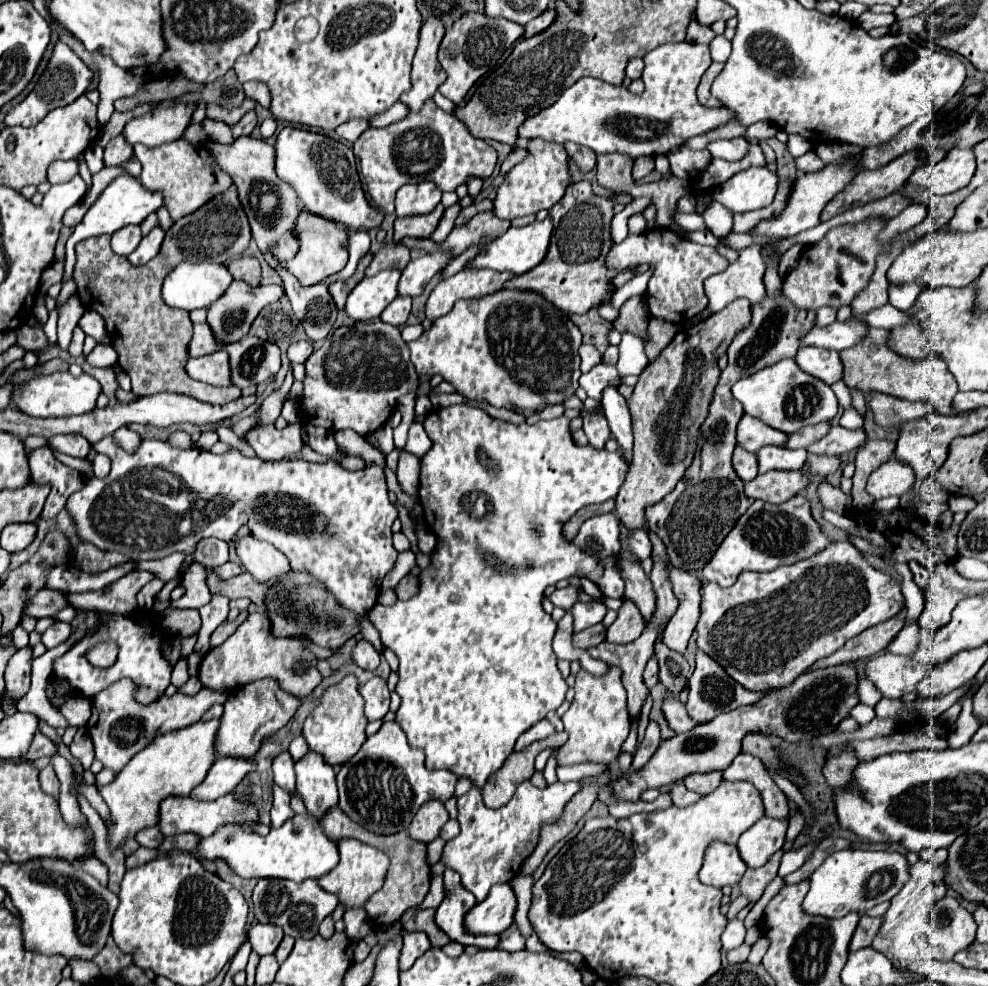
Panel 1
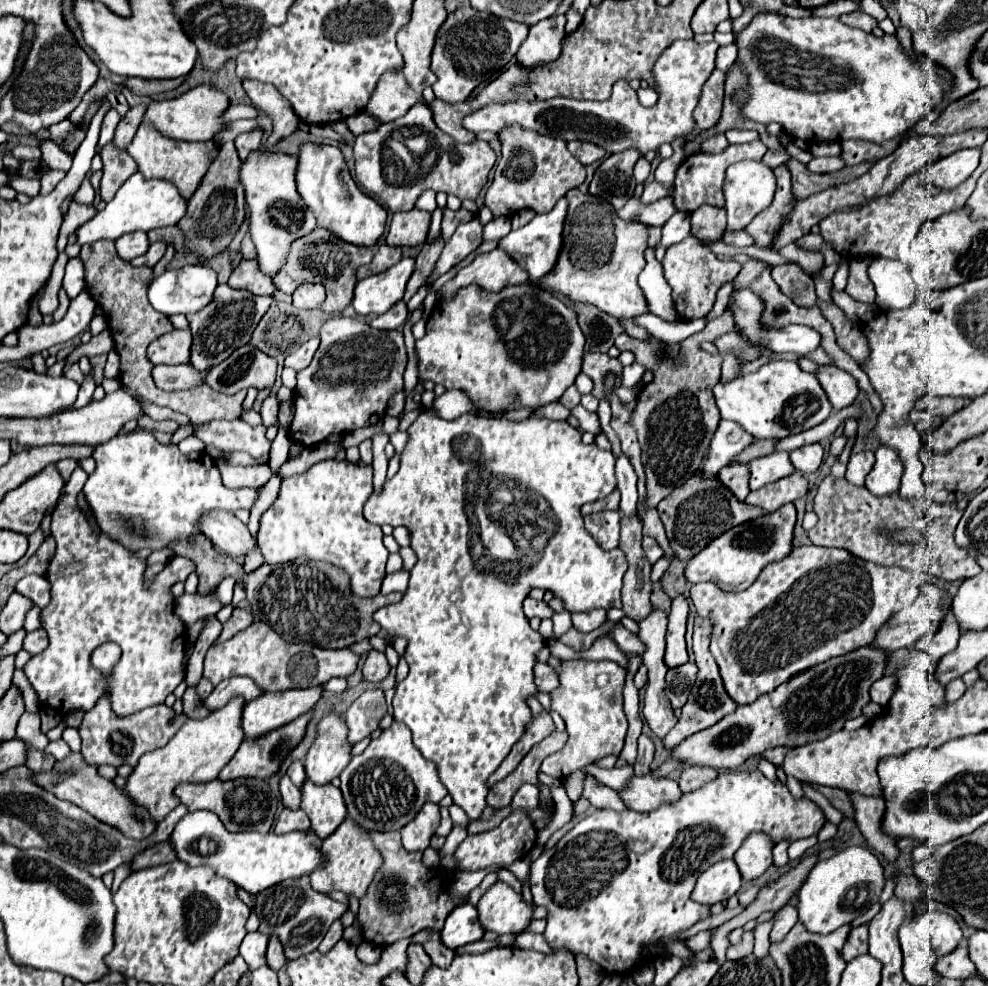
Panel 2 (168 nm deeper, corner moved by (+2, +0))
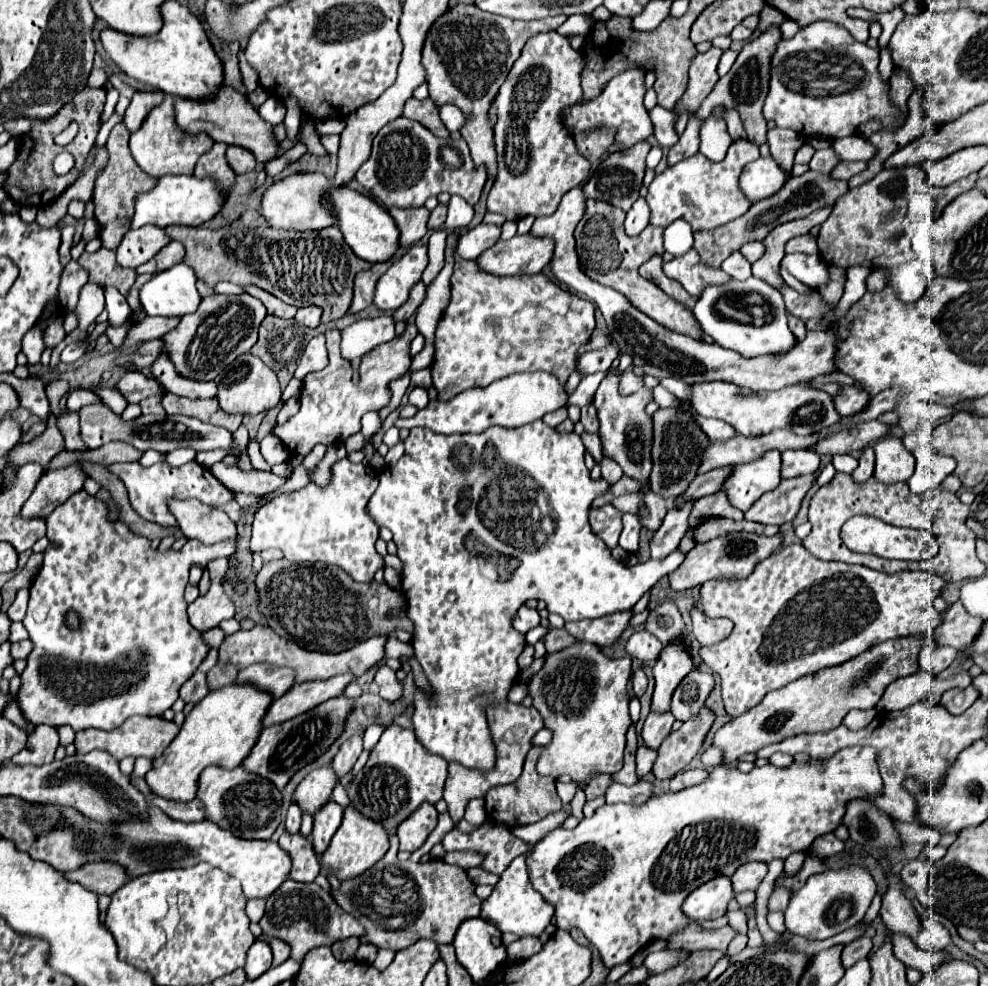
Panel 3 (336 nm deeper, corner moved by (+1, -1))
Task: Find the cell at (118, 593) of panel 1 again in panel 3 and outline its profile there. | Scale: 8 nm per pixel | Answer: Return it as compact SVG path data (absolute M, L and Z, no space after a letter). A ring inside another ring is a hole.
M20 589L20 591L16 593L16 599L14 599L14 603L10 605L10 609L8 609L8 617L10 617L12 621L22 621L22 619L24 619L26 607L28 607L28 599L30 599L30 591L28 591L28 589Z

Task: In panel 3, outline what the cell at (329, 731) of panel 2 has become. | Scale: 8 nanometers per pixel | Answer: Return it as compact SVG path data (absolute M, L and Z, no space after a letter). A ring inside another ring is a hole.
M332 763L322 765L304 777L304 781L298 785L294 793L294 801L302 807L302 811L314 813L320 805L324 805L330 799L336 783L338 777Z

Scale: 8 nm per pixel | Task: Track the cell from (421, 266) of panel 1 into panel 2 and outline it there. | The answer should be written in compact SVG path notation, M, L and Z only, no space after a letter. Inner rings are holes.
M473 216L471 222L461 224L455 234L447 240L433 274L429 276L427 282L433 282L437 276L449 272L455 264L459 264L461 260L465 260L473 250L477 250L483 242L483 224L479 224L479 218Z

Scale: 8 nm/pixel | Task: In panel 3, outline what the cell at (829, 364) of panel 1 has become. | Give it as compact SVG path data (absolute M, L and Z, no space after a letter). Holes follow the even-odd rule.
M840 385L840 391L834 397L834 407L836 407L838 415L844 417L844 415L852 415L852 413L858 413L860 409L864 409L868 399L870 399L870 395L866 391L860 391L850 385Z

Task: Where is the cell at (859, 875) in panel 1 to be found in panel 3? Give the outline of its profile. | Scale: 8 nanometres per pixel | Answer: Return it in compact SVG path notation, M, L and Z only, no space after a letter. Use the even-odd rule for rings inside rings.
M846 865L844 869L816 873L808 877L806 885L790 897L790 905L784 911L786 929L808 939L828 939L862 921L876 895L876 889L878 887L872 873L860 865Z

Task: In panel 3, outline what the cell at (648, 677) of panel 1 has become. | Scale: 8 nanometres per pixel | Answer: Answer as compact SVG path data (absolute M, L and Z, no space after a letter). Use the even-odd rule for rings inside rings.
M642 669L636 671L636 673L634 673L634 679L632 679L632 691L634 691L638 697L642 697L642 693L646 691L646 685L648 685L648 679L646 679L644 671L642 671Z

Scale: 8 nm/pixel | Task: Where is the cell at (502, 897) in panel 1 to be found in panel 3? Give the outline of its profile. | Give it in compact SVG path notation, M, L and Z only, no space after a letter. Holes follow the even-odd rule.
M528 853L516 857L508 865L508 869L500 875L500 881L494 885L492 895L482 901L480 917L484 917L484 921L492 923L494 927L498 927L502 933L514 933L516 937L528 937L528 935L538 937L546 929L546 925L550 923L554 909L532 887L530 879L528 879L526 859L528 859Z

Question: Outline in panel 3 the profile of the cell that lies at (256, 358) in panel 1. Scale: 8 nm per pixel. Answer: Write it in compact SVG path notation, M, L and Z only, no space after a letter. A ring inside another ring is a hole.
M244 353L240 355L230 369L226 371L226 377L216 377L218 385L218 401L224 411L228 413L242 413L242 415L258 415L262 411L268 411L280 403L280 383L276 373L256 355Z

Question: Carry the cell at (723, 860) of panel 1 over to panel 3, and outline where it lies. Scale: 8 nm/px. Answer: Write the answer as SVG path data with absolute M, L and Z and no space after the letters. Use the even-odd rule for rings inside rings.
M718 875L708 883L700 885L698 889L694 889L692 895L686 897L682 909L688 917L700 923L704 919L722 917L732 897L734 897L734 889L732 889L730 877Z

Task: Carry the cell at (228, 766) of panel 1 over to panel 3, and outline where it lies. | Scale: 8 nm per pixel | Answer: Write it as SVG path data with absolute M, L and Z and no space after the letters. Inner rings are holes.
M340 695L340 697L320 703L318 707L314 707L286 723L262 729L250 755L242 761L242 767L254 775L270 779L278 789L284 789L284 785L290 781L290 777L300 767L304 767L306 763L310 763L312 759L322 755L328 749L328 745L336 741L336 737L342 733L342 723L344 723L344 717L350 707L352 707L352 701L346 699L344 695Z

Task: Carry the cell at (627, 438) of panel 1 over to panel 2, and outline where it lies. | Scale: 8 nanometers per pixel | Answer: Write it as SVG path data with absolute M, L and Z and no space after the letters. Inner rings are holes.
M623 454L615 464L615 474L617 474L617 488L621 492L619 510L625 516L635 516L637 514L637 474Z

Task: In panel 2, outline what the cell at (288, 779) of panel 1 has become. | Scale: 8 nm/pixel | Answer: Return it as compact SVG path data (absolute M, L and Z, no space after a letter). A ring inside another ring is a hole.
M283 776L281 778L281 796L283 796L283 804L291 810L299 810L299 804L301 804L301 792L299 788L289 780L289 776Z

